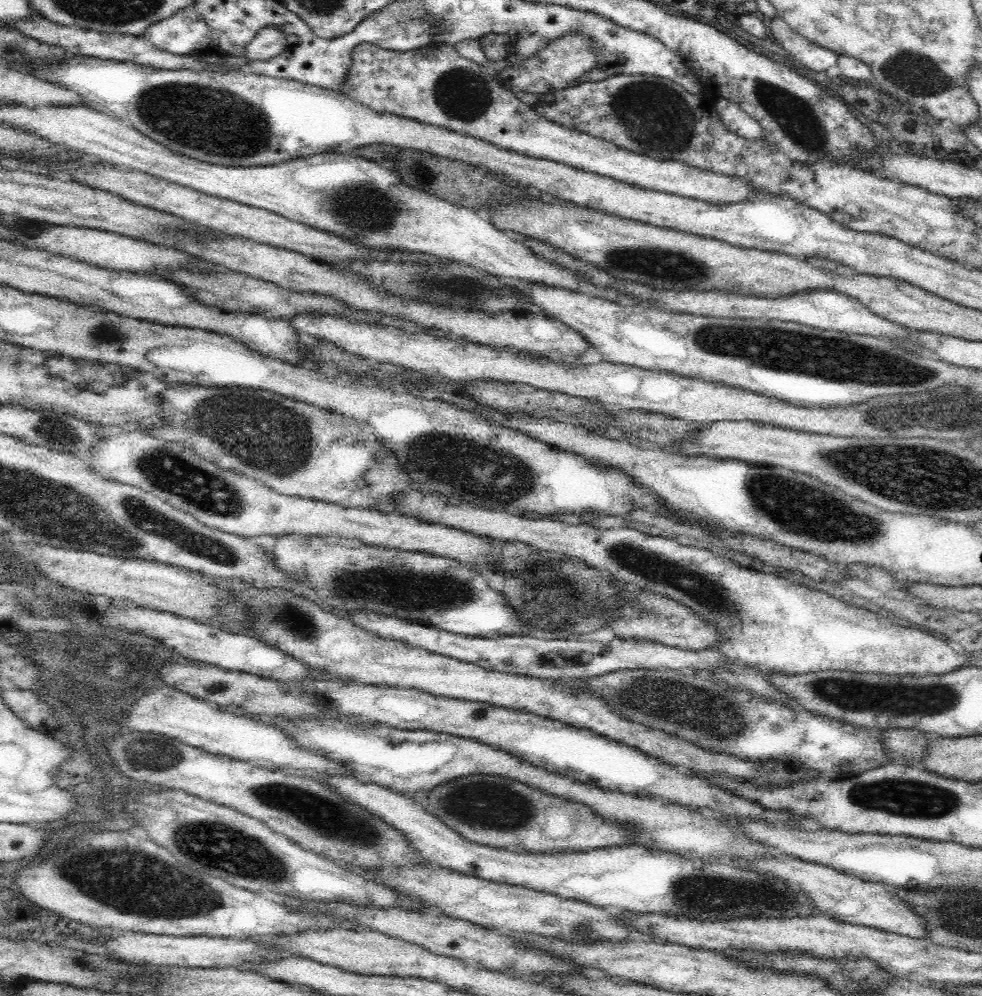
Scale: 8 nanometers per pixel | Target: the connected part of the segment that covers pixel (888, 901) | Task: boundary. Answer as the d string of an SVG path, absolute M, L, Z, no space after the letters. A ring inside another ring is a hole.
M786 854L768 855L767 858L756 859L748 867L756 872L781 878L794 888L801 888L804 893L808 893L814 907L832 919L914 939L928 938L930 931L928 931L926 921L920 915L916 915L914 909L904 903L898 894L896 896L890 894L884 888L884 884L862 882L860 878L840 874L840 871L832 867L804 862Z

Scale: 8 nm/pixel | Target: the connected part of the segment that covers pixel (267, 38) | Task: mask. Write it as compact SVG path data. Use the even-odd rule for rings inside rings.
M268 26L256 32L256 36L246 42L244 46L244 56L248 60L268 60L272 56L280 54L282 50L290 50L283 32L274 27Z

